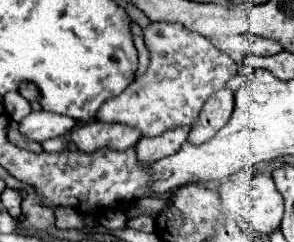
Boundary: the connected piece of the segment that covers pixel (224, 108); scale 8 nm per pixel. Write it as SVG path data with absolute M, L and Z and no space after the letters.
M222 88L220 92L212 94L204 108L200 110L200 116L190 130L188 142L190 144L202 144L208 142L222 126L228 124L234 110L234 92L230 88Z

